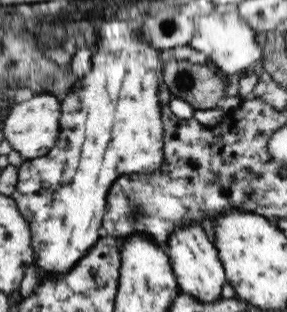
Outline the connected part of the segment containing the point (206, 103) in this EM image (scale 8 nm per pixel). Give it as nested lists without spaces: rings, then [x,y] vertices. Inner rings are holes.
[[[174,58],[164,61],[161,66],[160,79],[163,79],[166,83],[171,95],[186,101],[194,110],[216,109],[220,99],[226,96],[224,93],[224,80],[220,78],[213,67]]]

